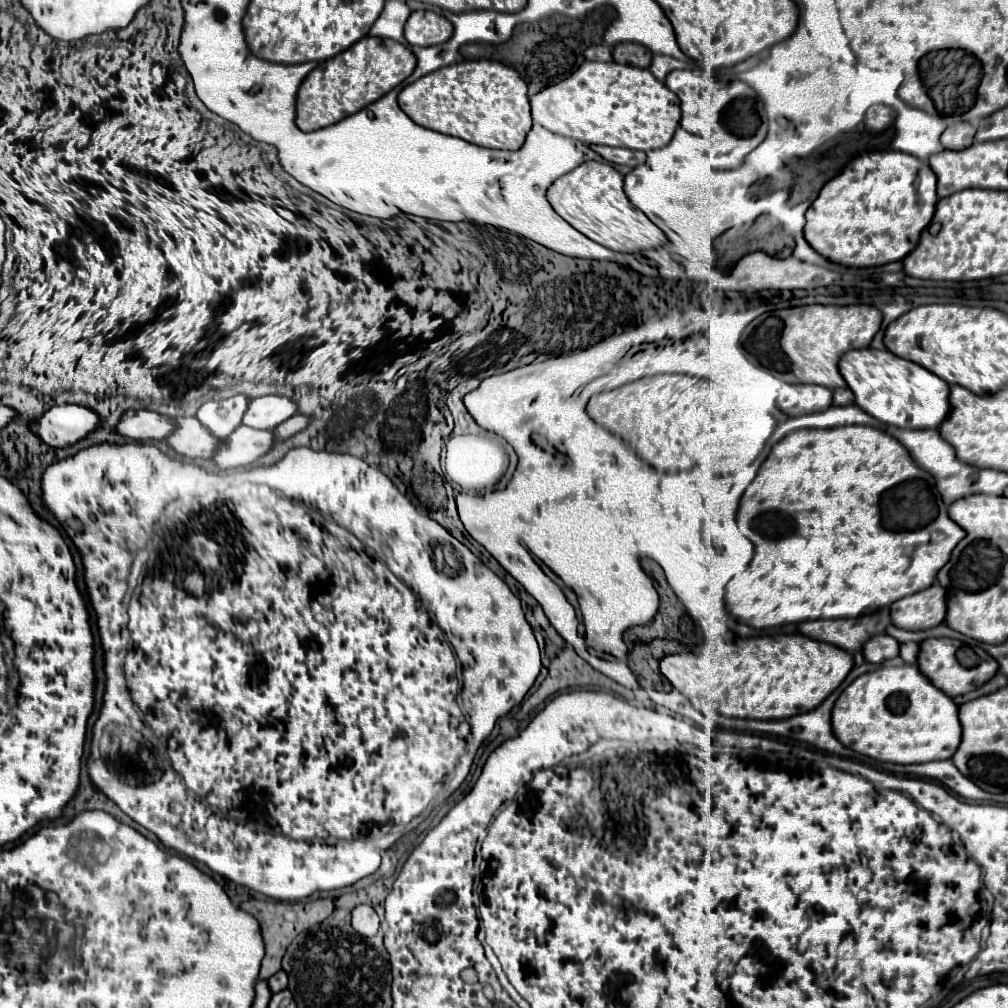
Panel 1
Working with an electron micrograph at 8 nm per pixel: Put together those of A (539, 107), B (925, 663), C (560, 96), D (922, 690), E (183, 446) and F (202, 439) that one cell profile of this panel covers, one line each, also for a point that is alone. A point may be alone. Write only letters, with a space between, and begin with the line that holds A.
A C
B
D
E F

